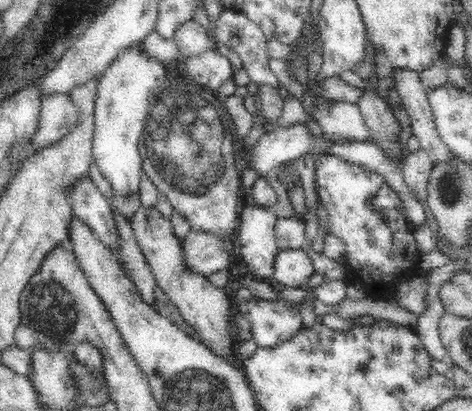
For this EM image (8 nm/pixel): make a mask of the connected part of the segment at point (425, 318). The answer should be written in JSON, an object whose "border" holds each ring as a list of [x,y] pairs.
{"border":[[[436,296],[431,306],[418,317],[417,322],[417,336],[421,339],[429,355],[438,362],[447,360],[447,350],[441,342],[438,331],[439,321],[444,313],[443,304],[439,300],[439,296]]]}

